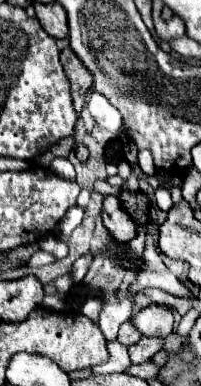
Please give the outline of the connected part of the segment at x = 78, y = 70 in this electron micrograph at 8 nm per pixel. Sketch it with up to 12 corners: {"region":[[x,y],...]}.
{"region":[[60,53],[62,67],[72,85],[74,111],[80,115],[86,93],[92,89],[92,73],[76,53]]}

